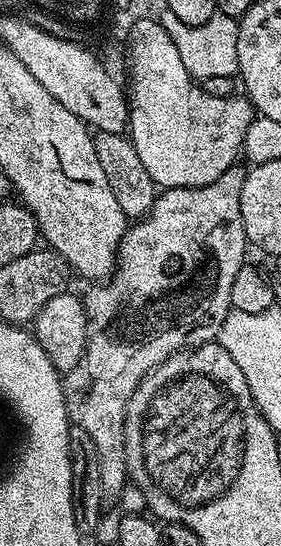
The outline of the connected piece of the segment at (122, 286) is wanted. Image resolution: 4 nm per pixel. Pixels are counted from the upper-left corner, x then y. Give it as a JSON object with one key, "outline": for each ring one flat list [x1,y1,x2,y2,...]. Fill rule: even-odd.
{"outline":[[239,168,227,170,213,184,204,186,194,186,193,188,173,188,172,190,164,189,156,197,151,206,151,210,142,218,132,221,123,233,123,239,119,245,119,253,115,256,115,271,110,278,100,281,92,288,88,294,82,295,85,316,87,317,87,347,83,350,81,360,73,369,66,371,62,379,63,395,67,405,67,417,82,433,86,434,95,452,94,461,97,463,99,473,99,483,103,489,103,497,107,500,118,499,119,494,127,485,127,465,125,464,125,452,123,451,123,441,125,440,125,412,127,411,127,400,133,396,133,392,139,387,139,381,146,376,150,370,160,366,165,359,170,358,172,354,178,354,186,351,188,348,201,346,205,342,212,341,219,333,222,322,231,308,231,297,229,292,233,289,233,280,237,272,245,265,243,258,249,251,249,243,245,236,245,220,241,220,241,188,243,187,244,171]]}

